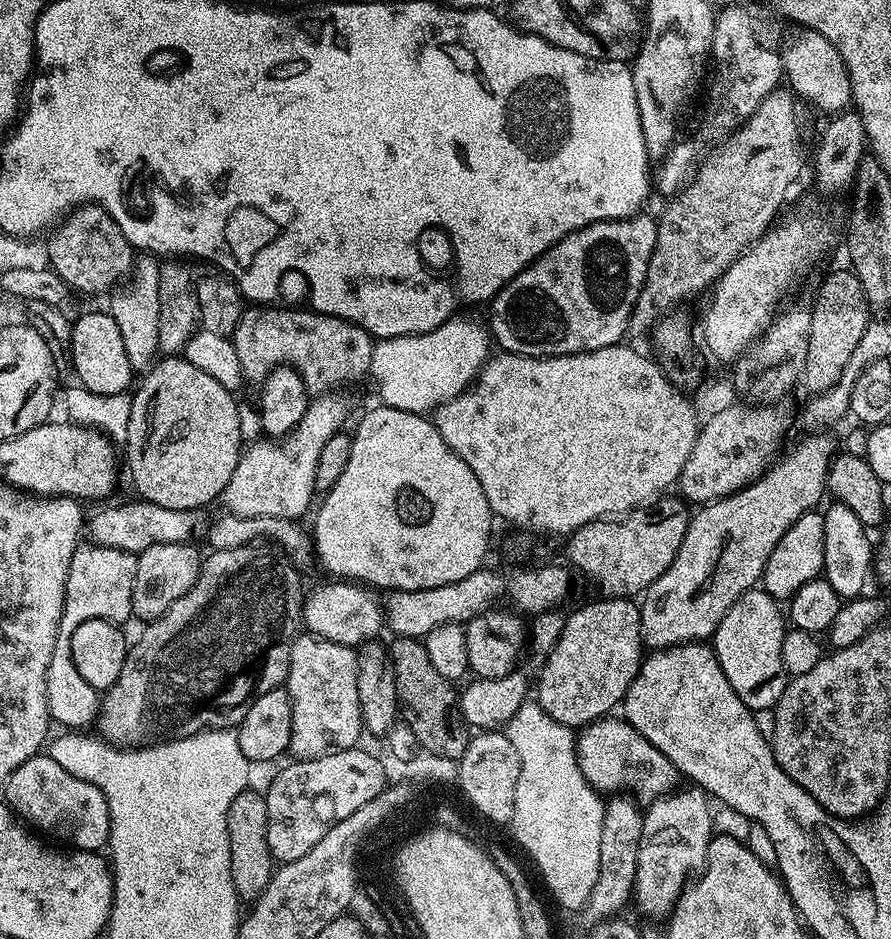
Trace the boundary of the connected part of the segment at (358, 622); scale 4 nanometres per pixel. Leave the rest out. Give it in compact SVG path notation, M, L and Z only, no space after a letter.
M328 582L309 591L304 598L302 624L311 635L321 636L330 642L355 649L373 641L385 627L382 600L371 587L360 582Z

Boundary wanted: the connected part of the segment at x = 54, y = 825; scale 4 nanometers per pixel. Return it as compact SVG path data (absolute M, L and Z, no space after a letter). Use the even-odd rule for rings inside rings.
M51 762L36 763L18 766L18 770L10 774L2 790L8 807L33 829L41 828L36 830L49 832L50 835L65 840L68 843L65 845L73 849L81 852L103 849L110 834L110 810L106 806L102 790L98 790L98 786L90 782L82 782L82 778L74 778L74 774L66 774L62 766Z

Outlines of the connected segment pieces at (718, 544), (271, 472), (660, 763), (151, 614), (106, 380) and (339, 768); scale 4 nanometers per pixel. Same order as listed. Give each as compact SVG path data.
M808 434L805 437L793 452L786 453L784 457L781 455L747 487L703 505L691 515L671 565L649 586L639 601L640 635L644 637L645 649L659 650L675 644L704 642L712 637L726 610L738 602L743 592L757 587L774 546L786 530L790 530L802 514L821 507L820 499L826 496L828 467L832 465L834 455L832 440L828 434Z
M320 394L309 403L302 422L290 435L279 440L276 438L259 438L252 445L245 447L240 454L240 461L234 470L234 478L226 482L226 490L222 497L227 511L234 516L261 516L262 518L286 518L299 521L300 515L311 509L312 496L317 495L314 482L314 469L318 466L318 457L322 454L322 446L334 438L336 432L345 427L344 419L348 416L348 404L340 397L340 394Z
M616 714L602 716L579 729L576 757L586 782L601 794L631 794L641 805L647 806L677 787L678 773L670 758Z
M166 542L165 544L151 544L146 551L136 556L136 573L134 574L134 590L132 591L132 616L135 619L151 622L158 619L194 582L200 573L202 552L195 548L195 543L179 544Z
M85 311L71 325L72 328L72 368L76 371L75 378L86 390L100 395L118 395L127 393L134 384L134 373L130 366L130 358L126 358L126 346L122 346L122 334L118 330L118 322L107 311Z
M357 746L317 760L296 760L269 782L263 797L268 815L266 840L273 861L289 864L302 858L302 854L310 854L330 826L342 822L342 818L354 814L354 810L384 791L383 762L362 749Z

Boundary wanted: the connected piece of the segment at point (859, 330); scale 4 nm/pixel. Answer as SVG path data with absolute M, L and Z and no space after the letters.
M851 267L836 268L820 284L816 292L816 301L811 301L812 317L810 318L810 347L806 349L806 366L802 377L803 387L808 387L809 393L825 392L838 378L842 376L842 369L846 362L850 362L850 354L854 354L858 341L870 323L870 309L868 299L862 290L862 282L858 282L856 273Z

